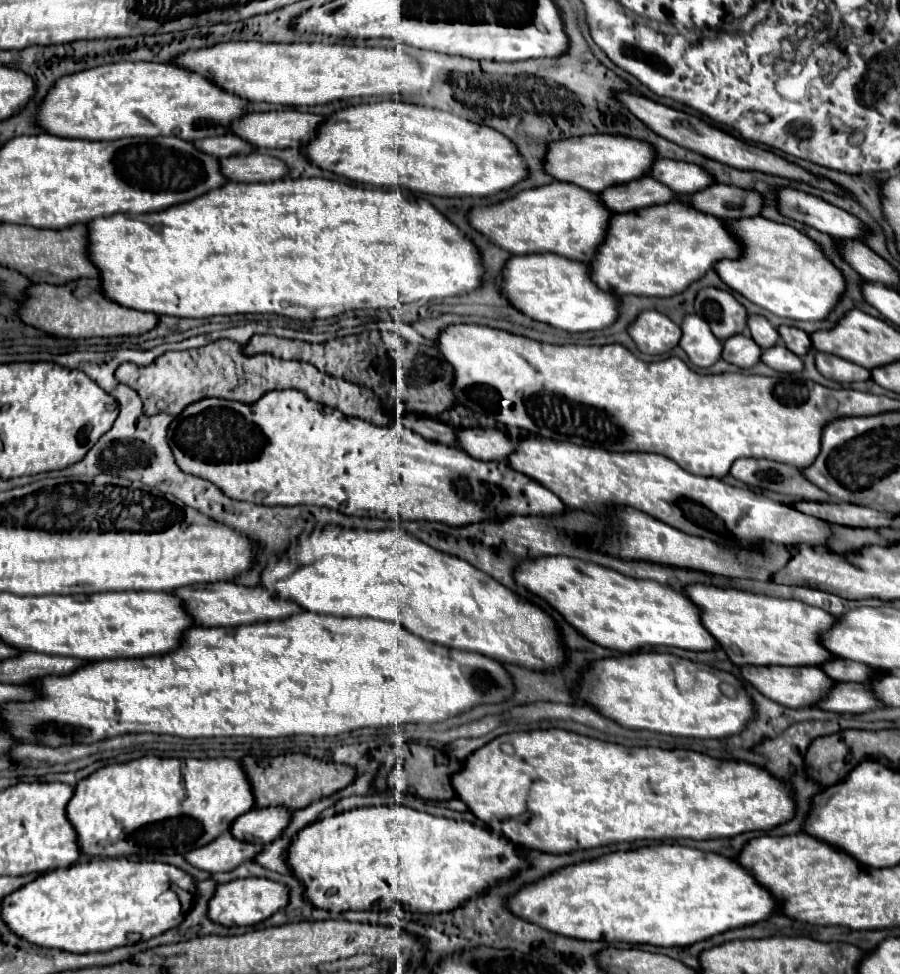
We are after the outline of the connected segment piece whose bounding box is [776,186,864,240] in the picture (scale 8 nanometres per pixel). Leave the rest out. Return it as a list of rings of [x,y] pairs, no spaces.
[[[792,186],[776,188],[776,208],[782,216],[812,226],[834,238],[860,240],[864,234],[864,224],[858,218]]]

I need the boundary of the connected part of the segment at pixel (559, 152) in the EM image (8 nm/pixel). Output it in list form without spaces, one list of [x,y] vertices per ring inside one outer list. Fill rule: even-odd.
[[[578,136],[554,140],[548,144],[544,172],[558,182],[576,184],[588,192],[600,194],[612,184],[624,184],[626,180],[642,178],[644,172],[652,166],[652,160],[656,160],[656,154],[648,142],[626,136]]]

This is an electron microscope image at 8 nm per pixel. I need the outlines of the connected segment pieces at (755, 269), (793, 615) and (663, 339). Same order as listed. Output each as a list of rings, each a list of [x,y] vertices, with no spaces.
[[[762,216],[728,220],[728,232],[742,246],[738,260],[720,260],[714,266],[714,272],[728,288],[780,318],[824,320],[836,306],[838,296],[844,292],[844,278],[808,236]]]
[[[688,584],[682,594],[700,608],[700,622],[712,634],[726,656],[742,666],[818,666],[834,656],[828,656],[816,640],[816,632],[824,632],[834,616],[822,608],[808,606],[798,600],[784,600],[764,594],[754,594],[738,588],[720,588],[706,584]]]
[[[644,310],[628,326],[628,336],[644,354],[664,354],[678,346],[680,326],[656,310]]]

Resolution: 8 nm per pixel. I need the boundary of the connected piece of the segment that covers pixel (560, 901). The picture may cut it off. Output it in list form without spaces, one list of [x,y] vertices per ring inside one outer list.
[[[666,844],[640,848],[634,852],[614,852],[598,860],[556,870],[538,884],[530,884],[530,888],[522,888],[516,896],[512,896],[512,912],[520,912],[520,916],[528,916],[528,920],[536,920],[536,924],[544,924],[544,928],[552,928],[556,934],[578,940],[652,946],[690,946],[726,930],[762,922],[776,914],[776,910],[776,898],[736,860],[714,852]]]

